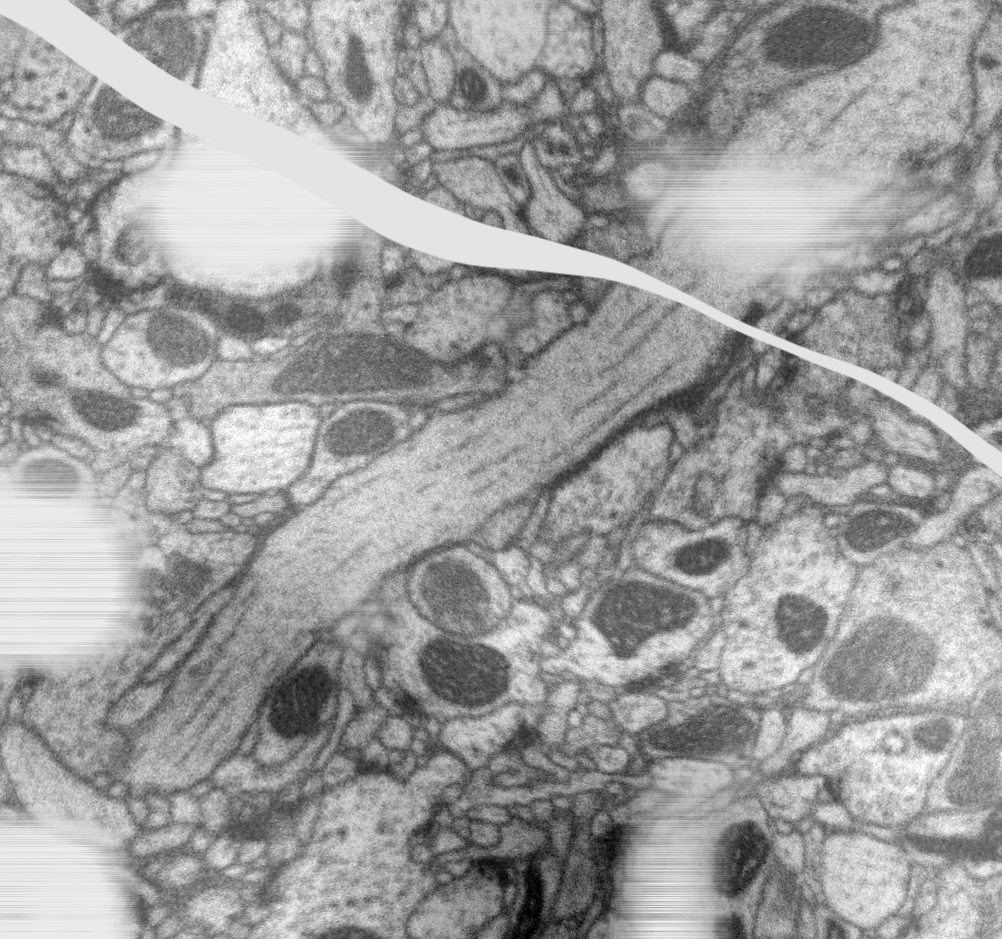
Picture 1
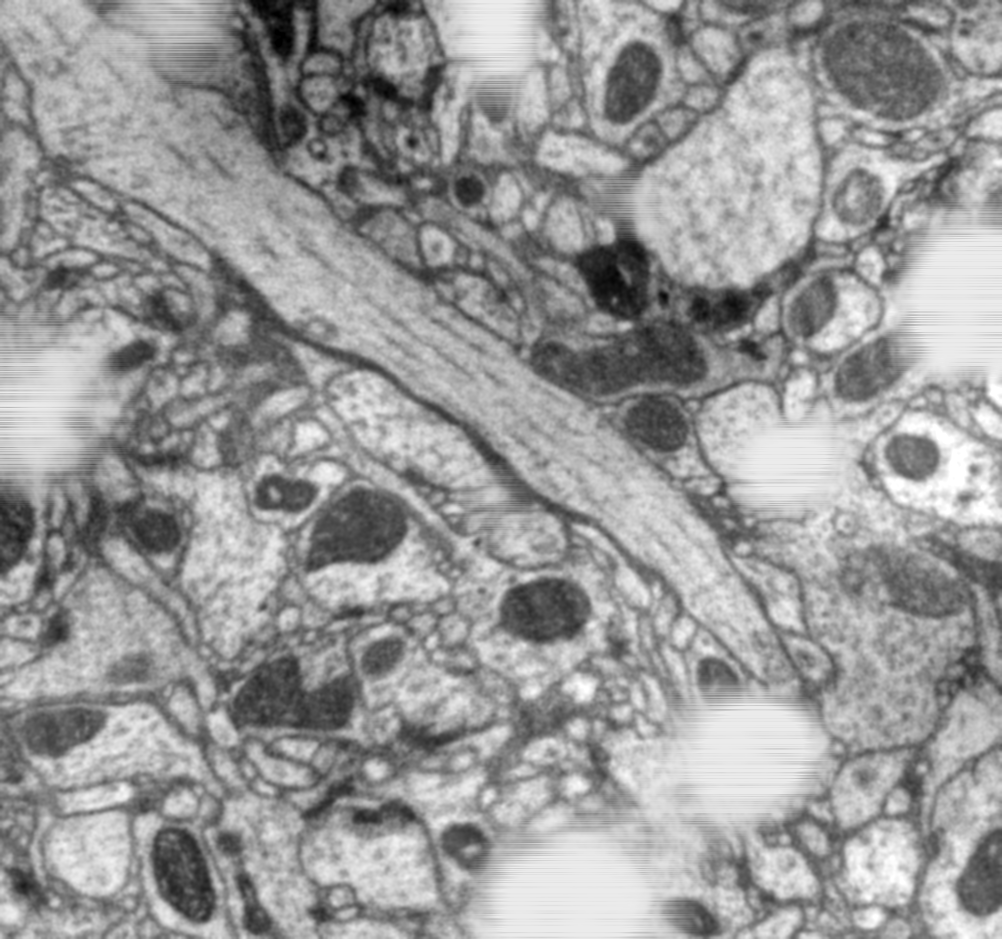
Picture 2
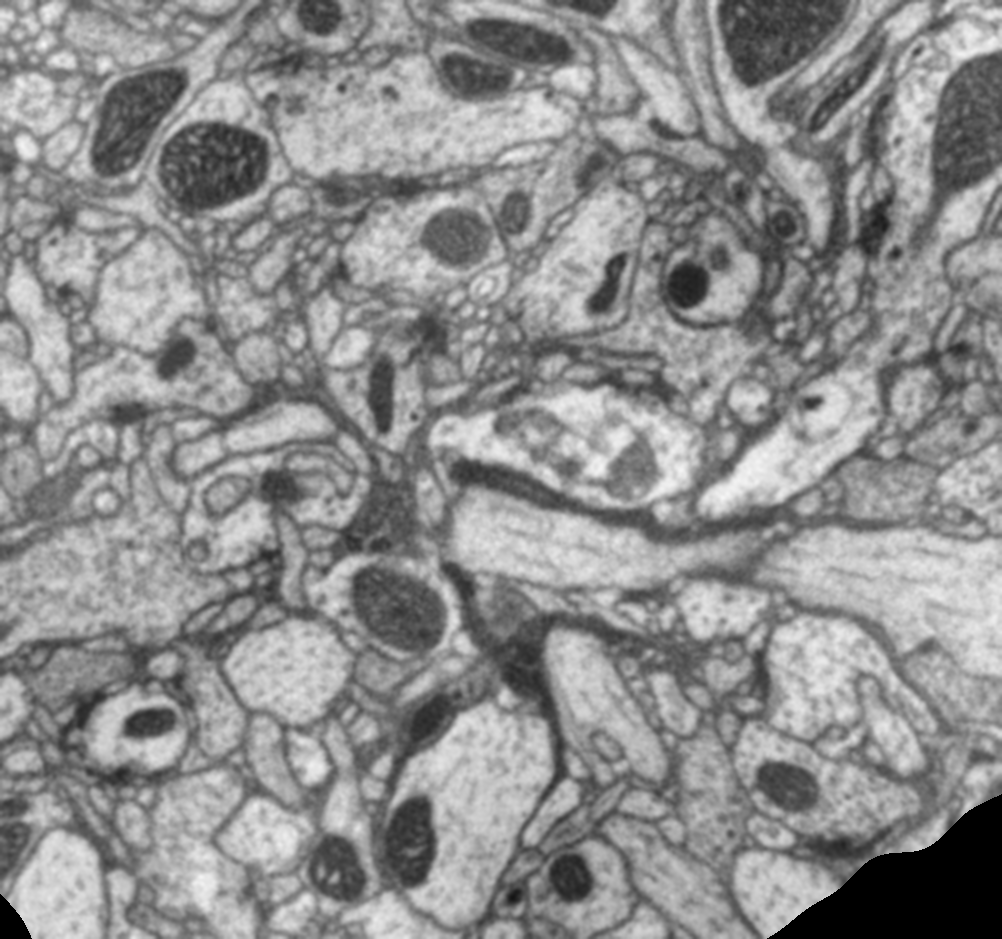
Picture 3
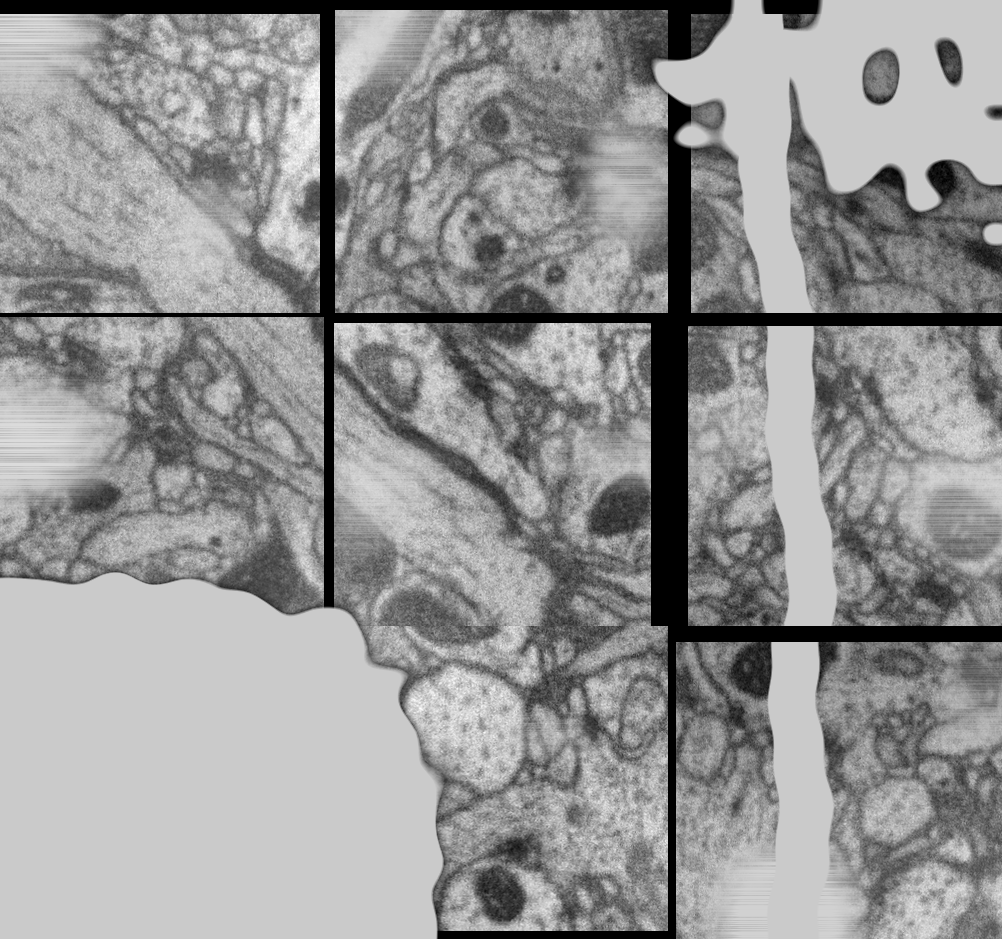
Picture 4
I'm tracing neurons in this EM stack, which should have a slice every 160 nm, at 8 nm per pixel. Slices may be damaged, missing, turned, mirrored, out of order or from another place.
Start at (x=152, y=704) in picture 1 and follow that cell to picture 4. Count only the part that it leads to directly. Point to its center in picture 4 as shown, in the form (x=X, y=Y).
(x=704, y=742)

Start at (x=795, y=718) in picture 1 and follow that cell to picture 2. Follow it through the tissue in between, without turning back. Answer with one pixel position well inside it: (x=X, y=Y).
(x=273, y=910)

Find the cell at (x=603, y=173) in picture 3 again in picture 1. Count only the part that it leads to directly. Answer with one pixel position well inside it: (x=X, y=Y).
(x=708, y=728)

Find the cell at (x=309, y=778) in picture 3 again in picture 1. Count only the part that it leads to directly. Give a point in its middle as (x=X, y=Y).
(x=189, y=437)

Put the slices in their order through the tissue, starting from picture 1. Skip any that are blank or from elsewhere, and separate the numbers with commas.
1, 2, 4, 3

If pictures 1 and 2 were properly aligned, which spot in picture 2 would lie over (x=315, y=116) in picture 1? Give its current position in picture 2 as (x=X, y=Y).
(x=687, y=135)

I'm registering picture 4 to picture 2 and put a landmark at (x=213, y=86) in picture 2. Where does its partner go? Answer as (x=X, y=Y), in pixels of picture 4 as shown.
(x=40, y=230)

